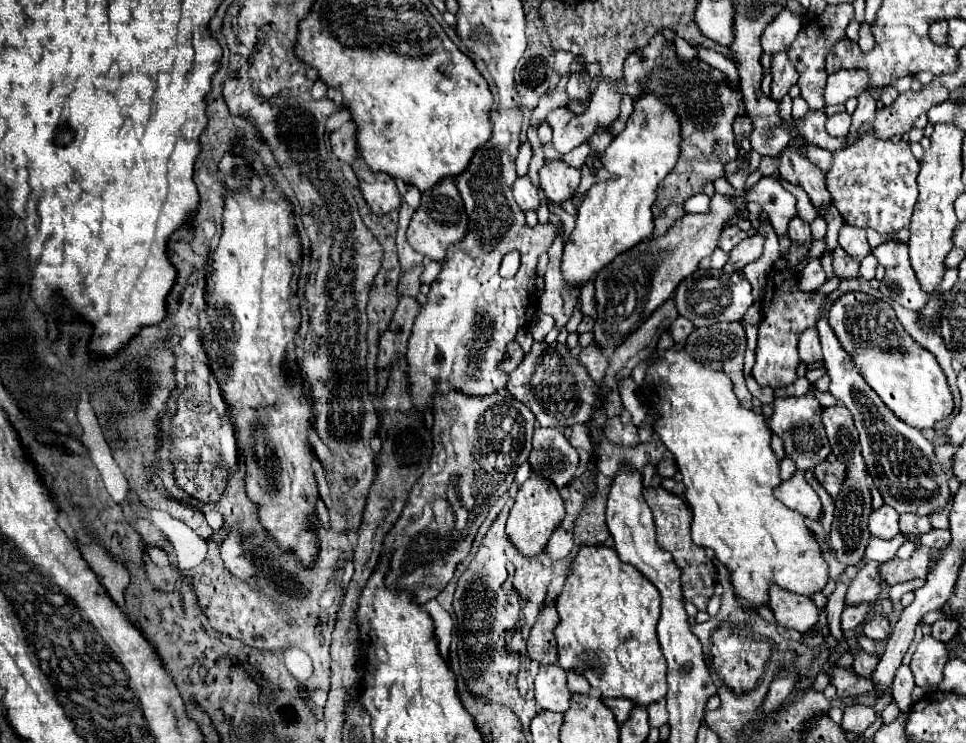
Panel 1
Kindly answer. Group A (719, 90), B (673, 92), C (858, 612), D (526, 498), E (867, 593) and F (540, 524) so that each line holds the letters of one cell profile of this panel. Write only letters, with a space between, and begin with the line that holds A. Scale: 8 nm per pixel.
A B
C
D F
E

